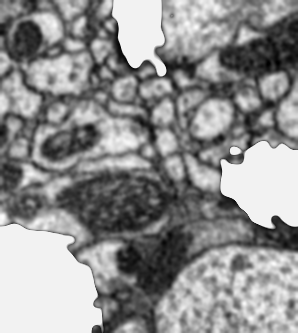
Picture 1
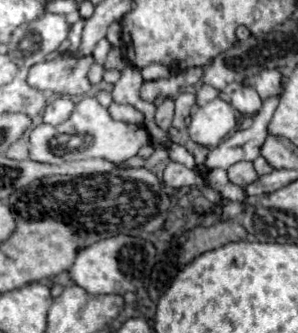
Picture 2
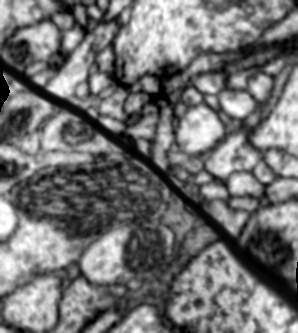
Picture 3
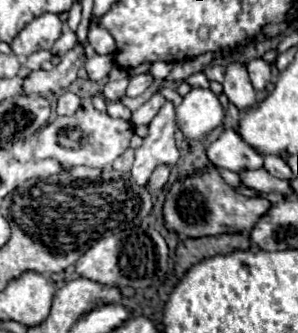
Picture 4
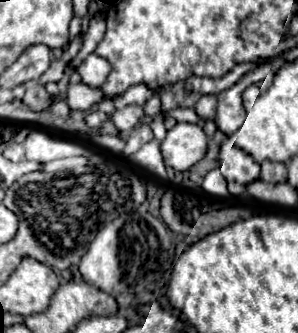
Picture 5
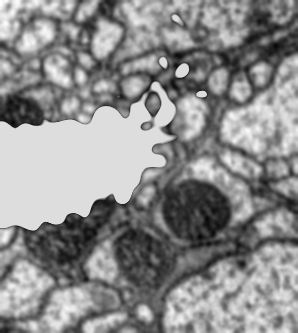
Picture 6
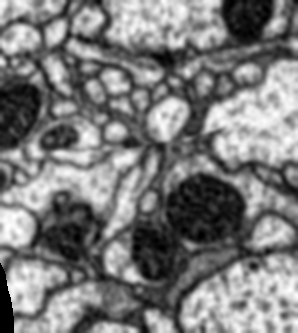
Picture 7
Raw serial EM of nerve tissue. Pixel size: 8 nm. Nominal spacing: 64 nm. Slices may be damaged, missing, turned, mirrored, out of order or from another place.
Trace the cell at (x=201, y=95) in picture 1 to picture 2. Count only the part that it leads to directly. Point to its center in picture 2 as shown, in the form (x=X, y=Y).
(x=183, y=104)

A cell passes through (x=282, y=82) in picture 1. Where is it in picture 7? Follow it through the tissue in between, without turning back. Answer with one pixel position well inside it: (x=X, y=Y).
(x=246, y=73)

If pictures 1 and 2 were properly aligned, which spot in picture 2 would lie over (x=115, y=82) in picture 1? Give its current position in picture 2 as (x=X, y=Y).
(x=118, y=83)

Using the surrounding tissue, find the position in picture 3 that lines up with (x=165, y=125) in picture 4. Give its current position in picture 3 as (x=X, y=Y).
(x=161, y=143)

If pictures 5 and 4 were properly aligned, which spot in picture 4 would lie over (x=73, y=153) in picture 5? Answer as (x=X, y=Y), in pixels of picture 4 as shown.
(x=76, y=164)

